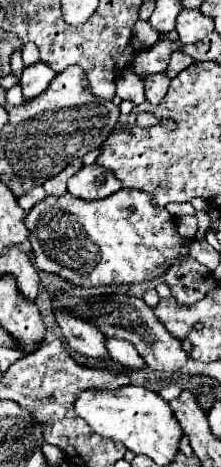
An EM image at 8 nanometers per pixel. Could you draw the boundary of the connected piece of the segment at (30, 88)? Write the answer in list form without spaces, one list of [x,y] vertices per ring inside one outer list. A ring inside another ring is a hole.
[[[37,62],[37,64],[29,66],[29,68],[25,68],[23,76],[21,76],[23,98],[31,100],[31,98],[39,96],[49,86],[53,76],[55,76],[55,72],[45,62]]]

